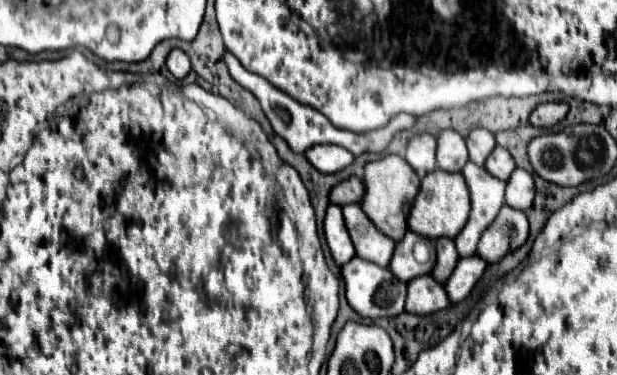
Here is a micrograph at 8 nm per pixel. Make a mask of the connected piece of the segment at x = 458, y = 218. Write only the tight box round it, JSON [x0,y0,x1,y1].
[409,170,471,238]

